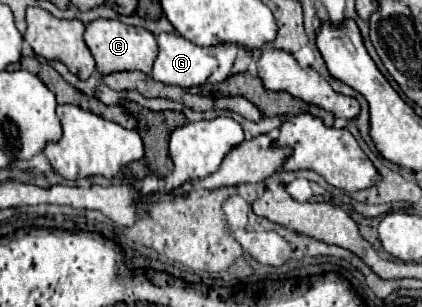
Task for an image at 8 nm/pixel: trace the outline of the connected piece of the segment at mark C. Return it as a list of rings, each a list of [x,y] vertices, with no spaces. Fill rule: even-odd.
[[[107,18],[93,20],[91,24],[87,24],[85,42],[97,62],[99,74],[109,74],[119,70],[141,70],[149,74],[151,64],[155,62],[157,56],[157,40],[149,30],[139,26],[127,26],[119,20],[107,20]]]

